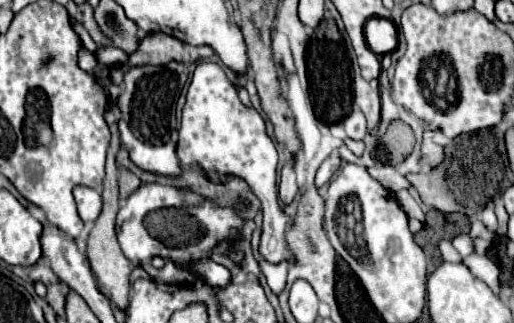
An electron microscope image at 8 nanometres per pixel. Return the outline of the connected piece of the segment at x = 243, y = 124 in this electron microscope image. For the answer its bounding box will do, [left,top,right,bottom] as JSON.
[178,63,292,263]

